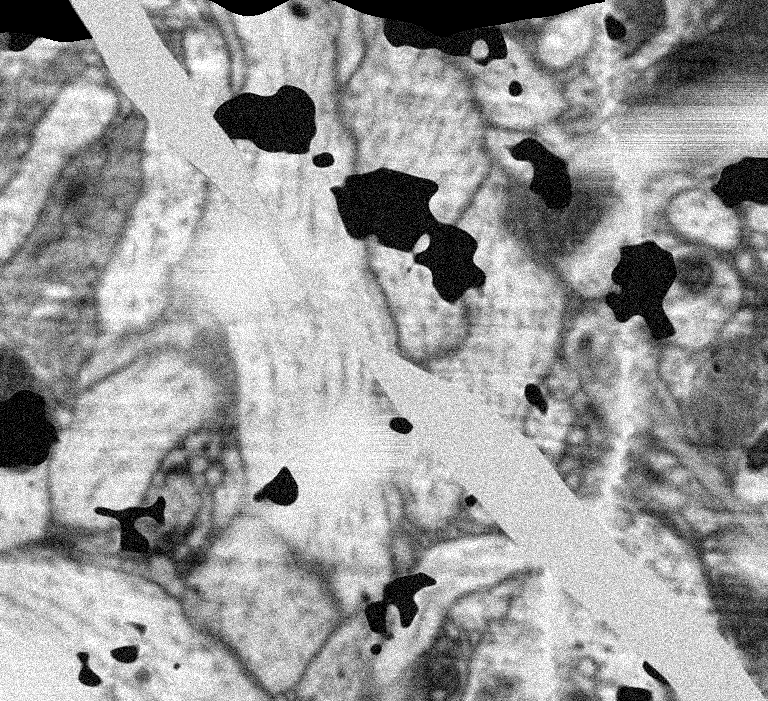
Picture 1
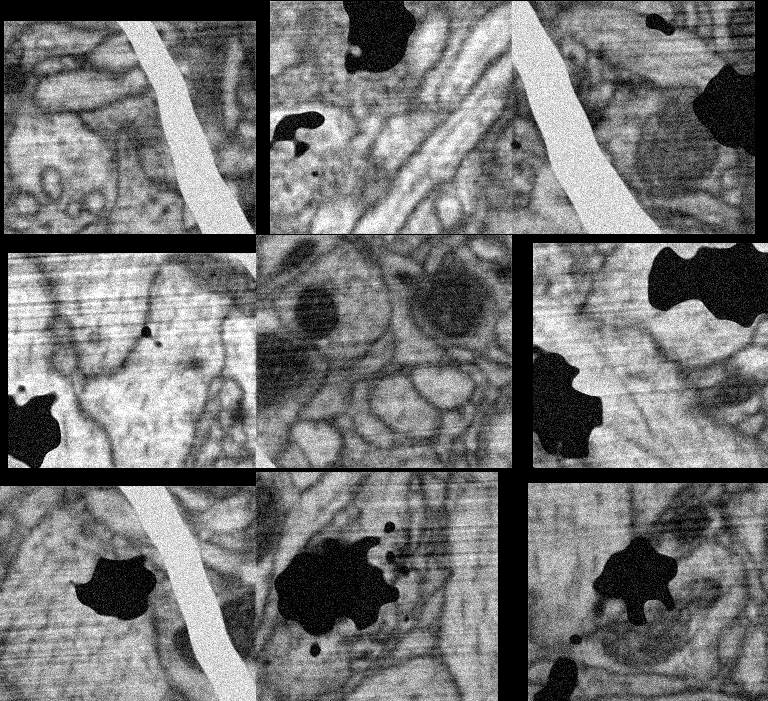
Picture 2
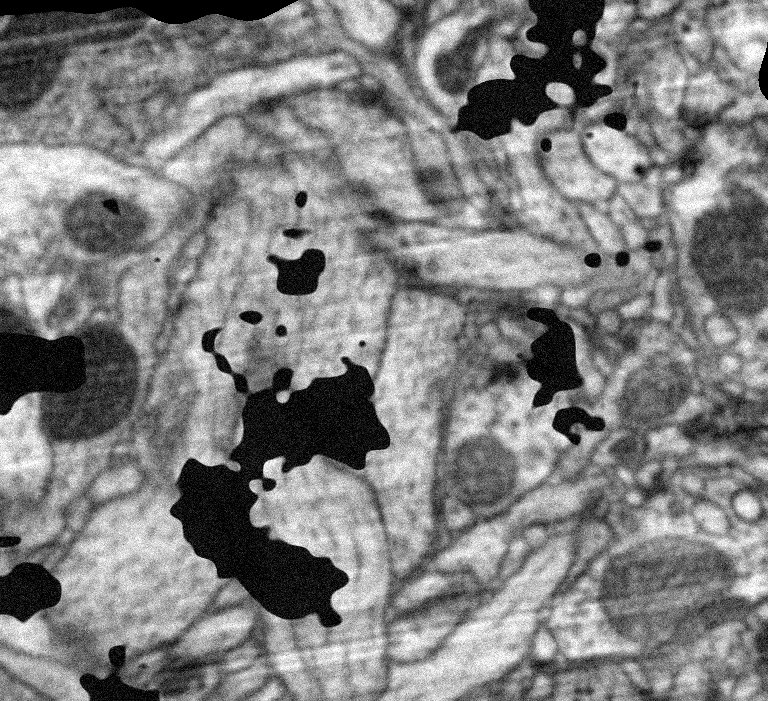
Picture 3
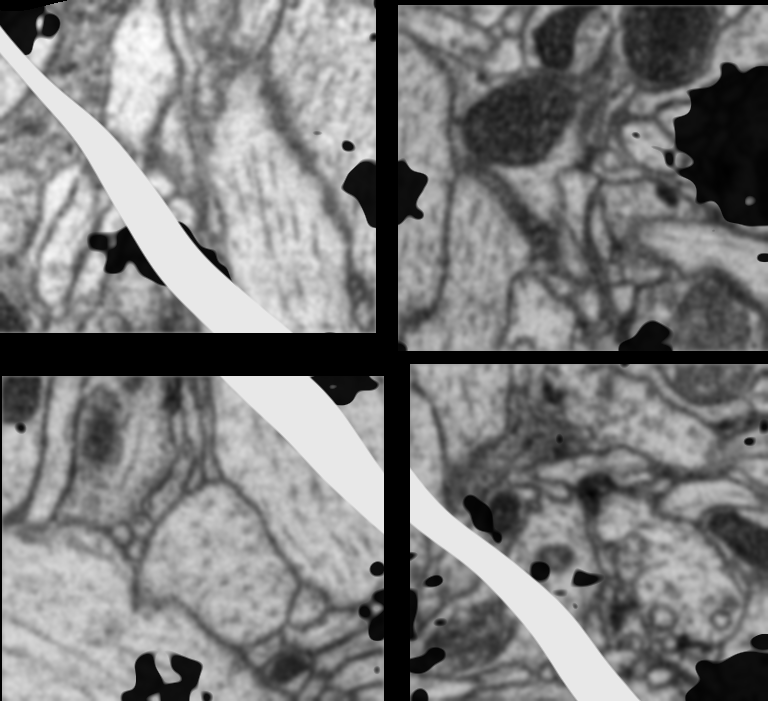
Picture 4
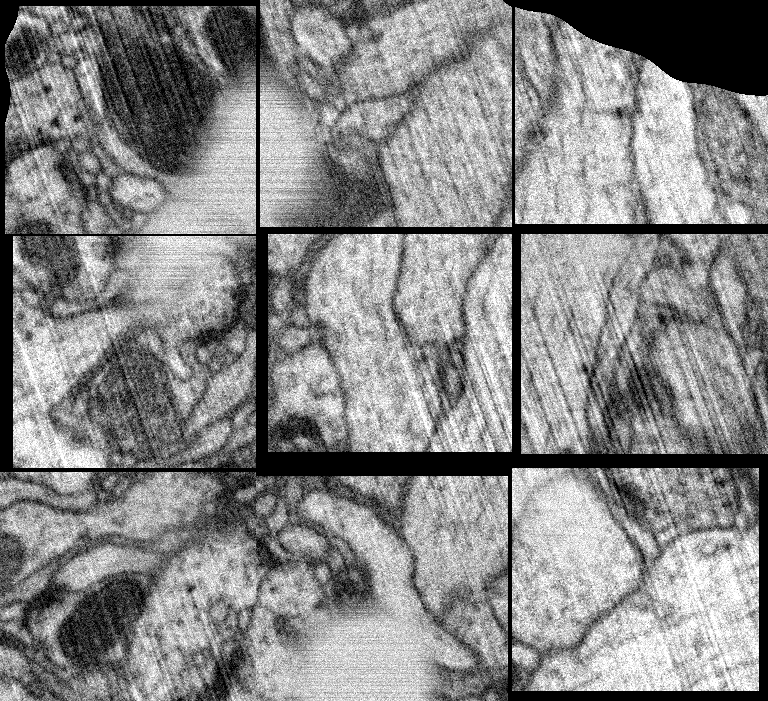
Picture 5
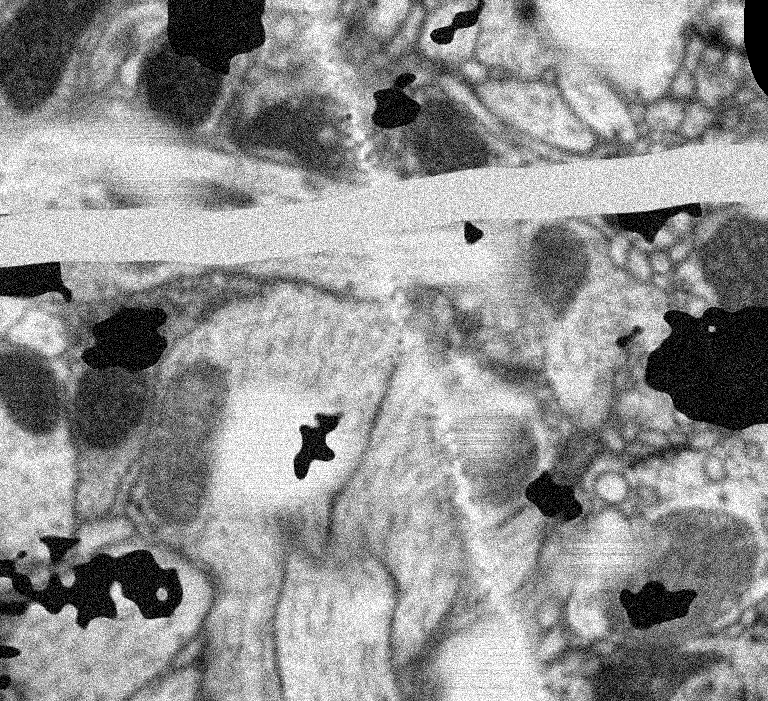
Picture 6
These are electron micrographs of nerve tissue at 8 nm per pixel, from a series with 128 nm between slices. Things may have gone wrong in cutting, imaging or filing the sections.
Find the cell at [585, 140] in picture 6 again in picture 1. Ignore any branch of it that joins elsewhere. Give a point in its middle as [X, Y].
[698, 213]

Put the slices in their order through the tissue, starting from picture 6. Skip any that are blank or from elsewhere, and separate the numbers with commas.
6, 3, 2, 4, 5, 1

